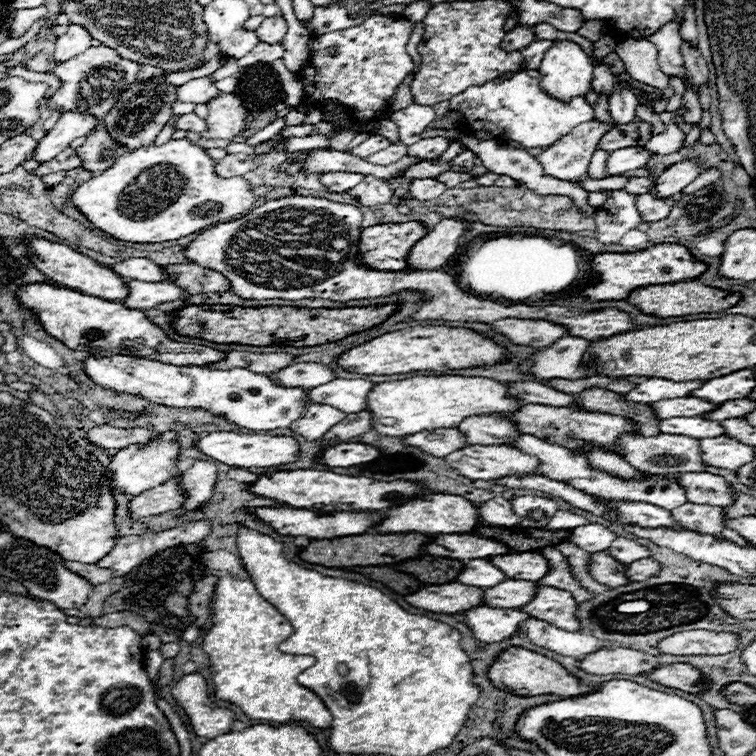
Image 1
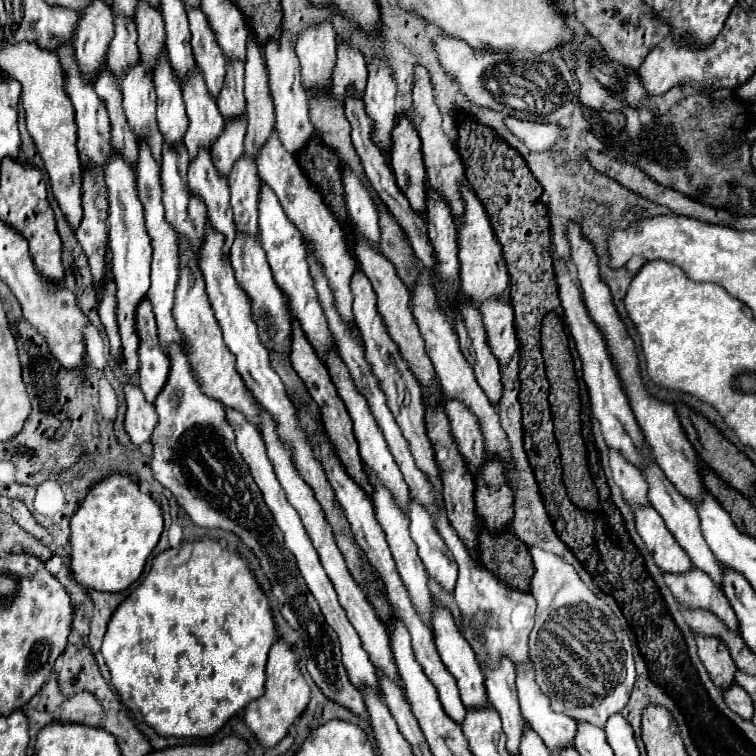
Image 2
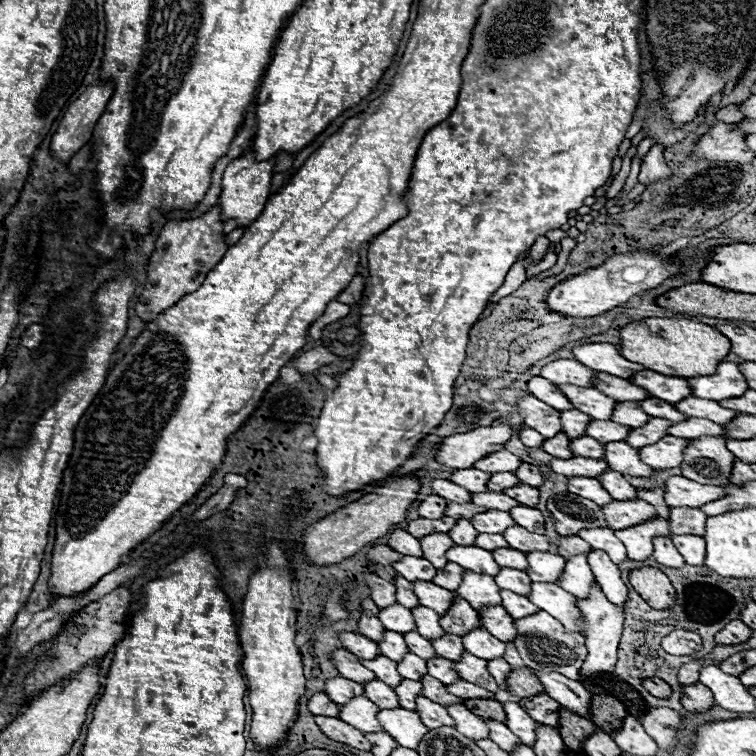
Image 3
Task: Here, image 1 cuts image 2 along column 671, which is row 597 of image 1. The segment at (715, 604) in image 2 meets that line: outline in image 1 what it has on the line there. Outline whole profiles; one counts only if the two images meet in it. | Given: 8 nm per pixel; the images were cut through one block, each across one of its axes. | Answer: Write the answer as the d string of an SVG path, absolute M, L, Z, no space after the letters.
M546 546L540 550L540 554L548 560L548 574L544 578L538 580L538 584L542 586L554 586L554 588L560 588L560 590L568 590L576 602L582 602L582 600L588 600L592 594L588 594L588 590L584 590L574 578L572 578L572 570L568 566L568 562L564 562L564 556L552 548L552 546Z

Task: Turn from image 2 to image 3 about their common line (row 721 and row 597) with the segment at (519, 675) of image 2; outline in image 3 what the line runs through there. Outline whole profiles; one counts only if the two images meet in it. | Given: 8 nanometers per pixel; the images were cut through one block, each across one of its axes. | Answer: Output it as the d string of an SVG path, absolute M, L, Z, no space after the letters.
M534 582L532 592L526 598L540 610L546 610L554 618L558 618L566 626L566 630L570 632L580 630L576 624L576 620L580 618L580 612L576 608L576 598L566 590L562 590L560 586L550 582Z

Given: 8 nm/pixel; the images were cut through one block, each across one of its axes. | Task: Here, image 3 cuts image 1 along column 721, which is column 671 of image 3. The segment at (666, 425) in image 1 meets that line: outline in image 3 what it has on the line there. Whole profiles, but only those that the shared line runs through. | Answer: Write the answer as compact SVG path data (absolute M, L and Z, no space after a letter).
M688 418L684 422L676 422L668 428L670 436L680 436L680 438L700 438L700 436L720 436L724 430L720 424L714 424L704 418Z

